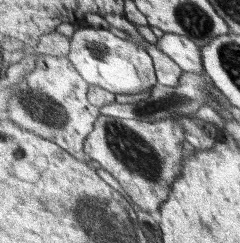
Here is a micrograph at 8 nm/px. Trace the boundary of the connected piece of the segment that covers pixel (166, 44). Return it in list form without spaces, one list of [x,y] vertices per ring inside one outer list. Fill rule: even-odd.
[[[164,33],[156,45],[170,56],[186,73],[205,72],[201,47],[190,37],[177,33]]]

